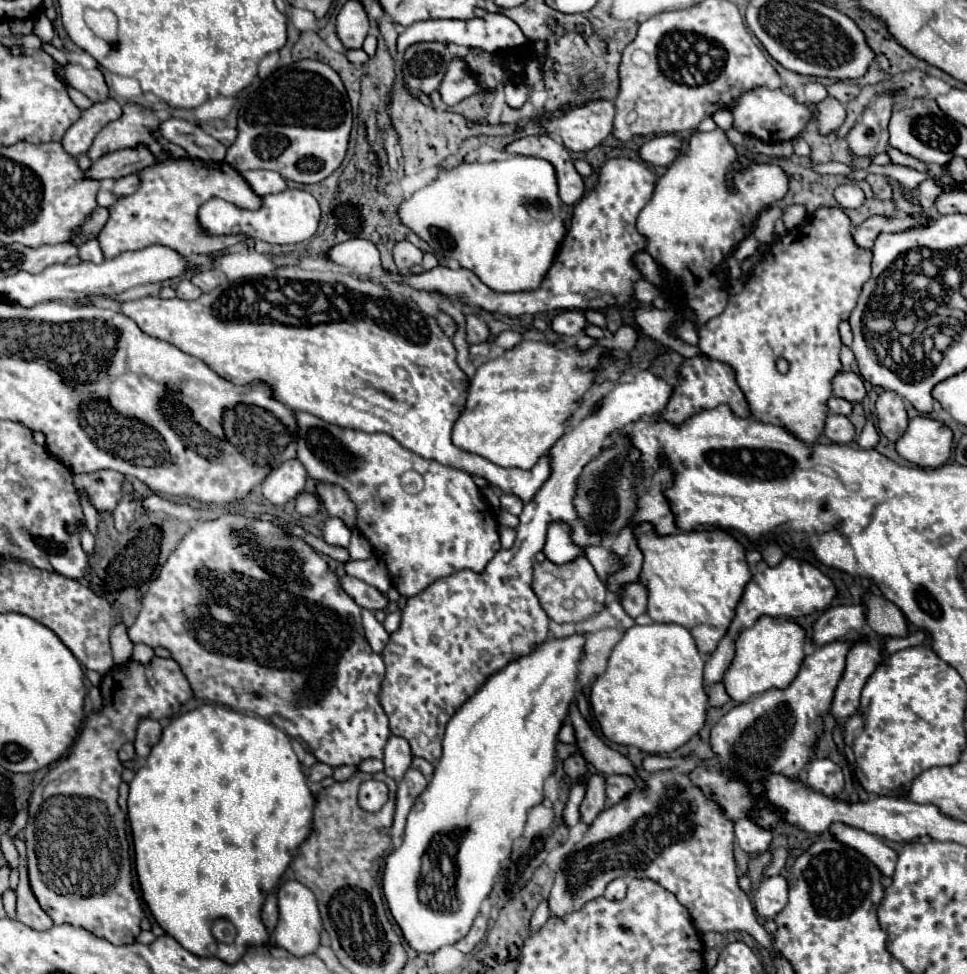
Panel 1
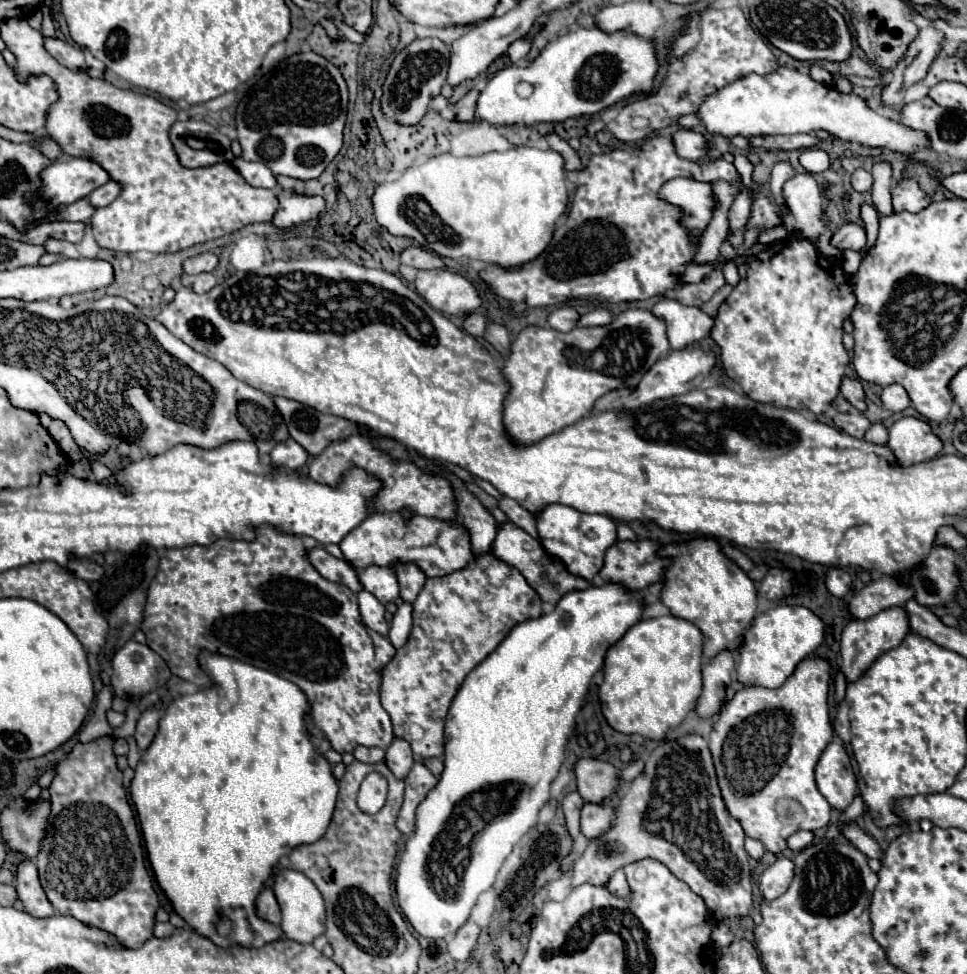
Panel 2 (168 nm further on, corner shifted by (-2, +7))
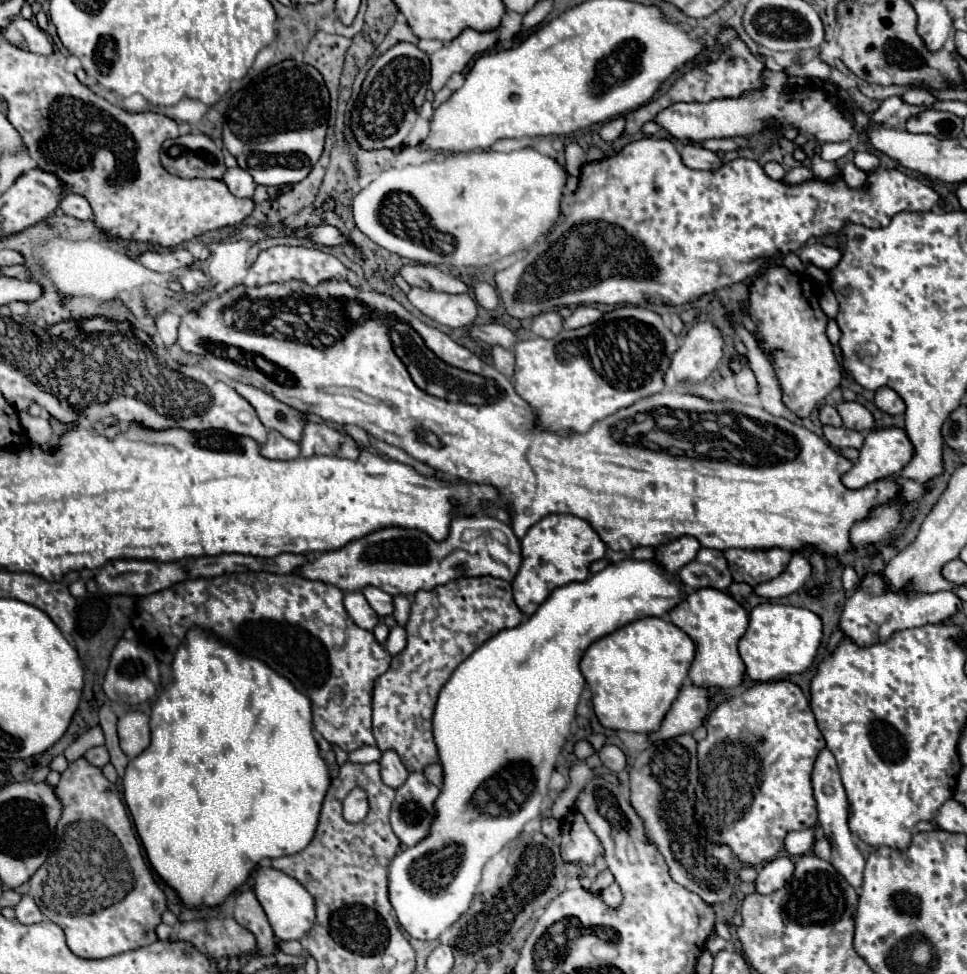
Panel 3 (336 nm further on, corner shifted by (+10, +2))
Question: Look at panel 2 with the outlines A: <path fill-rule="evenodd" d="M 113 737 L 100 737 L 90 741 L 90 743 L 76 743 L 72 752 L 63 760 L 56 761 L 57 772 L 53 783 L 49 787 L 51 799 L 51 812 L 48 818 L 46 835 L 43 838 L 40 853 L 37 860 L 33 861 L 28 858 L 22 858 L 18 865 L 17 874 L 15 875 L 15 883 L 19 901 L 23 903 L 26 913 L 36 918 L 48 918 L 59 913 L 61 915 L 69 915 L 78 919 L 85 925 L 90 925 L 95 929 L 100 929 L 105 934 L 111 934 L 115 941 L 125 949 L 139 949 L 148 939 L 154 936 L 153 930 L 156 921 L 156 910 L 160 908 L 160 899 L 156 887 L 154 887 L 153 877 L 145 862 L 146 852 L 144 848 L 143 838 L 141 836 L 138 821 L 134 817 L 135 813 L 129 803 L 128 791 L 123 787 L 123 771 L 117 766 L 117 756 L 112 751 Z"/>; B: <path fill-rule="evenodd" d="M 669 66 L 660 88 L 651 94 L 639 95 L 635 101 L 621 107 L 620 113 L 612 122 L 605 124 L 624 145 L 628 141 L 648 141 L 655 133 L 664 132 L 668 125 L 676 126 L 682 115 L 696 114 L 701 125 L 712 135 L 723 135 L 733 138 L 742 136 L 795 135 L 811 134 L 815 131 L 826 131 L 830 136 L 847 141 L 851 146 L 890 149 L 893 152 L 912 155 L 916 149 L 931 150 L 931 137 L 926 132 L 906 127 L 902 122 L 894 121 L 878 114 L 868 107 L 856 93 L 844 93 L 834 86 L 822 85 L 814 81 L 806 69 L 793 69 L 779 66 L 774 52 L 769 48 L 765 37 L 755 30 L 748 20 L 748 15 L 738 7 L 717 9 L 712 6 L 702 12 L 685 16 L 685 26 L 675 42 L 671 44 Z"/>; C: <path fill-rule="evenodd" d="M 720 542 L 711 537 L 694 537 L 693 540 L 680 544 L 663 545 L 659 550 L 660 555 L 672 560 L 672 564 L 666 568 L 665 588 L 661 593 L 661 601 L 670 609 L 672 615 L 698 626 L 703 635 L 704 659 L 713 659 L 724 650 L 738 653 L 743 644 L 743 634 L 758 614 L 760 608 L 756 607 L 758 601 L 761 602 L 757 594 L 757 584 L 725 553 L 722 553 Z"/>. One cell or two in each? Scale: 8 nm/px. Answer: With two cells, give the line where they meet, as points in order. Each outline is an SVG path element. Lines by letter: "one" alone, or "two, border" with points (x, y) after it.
A: two, border (36, 861), (41, 888), (47, 900), (58, 912)
B: two, border (779, 66), (766, 74), (751, 72), (725, 84), (710, 94), (699, 105), (696, 113)
C: one

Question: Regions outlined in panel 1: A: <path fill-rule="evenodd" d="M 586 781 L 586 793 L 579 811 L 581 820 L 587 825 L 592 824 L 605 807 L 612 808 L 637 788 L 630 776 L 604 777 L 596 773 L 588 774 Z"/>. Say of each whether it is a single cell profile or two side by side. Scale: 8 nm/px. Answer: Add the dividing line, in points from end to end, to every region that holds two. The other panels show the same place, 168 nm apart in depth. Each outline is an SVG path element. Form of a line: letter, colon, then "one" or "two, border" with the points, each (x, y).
A: two, border (606, 777), (604, 790), (605, 806)

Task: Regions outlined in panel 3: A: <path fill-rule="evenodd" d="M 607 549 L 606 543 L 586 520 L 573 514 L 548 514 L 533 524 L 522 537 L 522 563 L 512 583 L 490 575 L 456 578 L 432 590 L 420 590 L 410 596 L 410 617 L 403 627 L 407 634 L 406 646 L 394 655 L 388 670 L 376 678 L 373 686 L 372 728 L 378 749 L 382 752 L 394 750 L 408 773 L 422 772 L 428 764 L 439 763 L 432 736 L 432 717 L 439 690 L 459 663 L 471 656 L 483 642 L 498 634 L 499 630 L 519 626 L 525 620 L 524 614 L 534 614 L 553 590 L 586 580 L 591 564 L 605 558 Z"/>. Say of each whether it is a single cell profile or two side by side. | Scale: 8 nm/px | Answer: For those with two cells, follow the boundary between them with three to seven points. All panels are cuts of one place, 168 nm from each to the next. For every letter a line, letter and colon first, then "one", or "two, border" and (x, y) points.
A: two, border (511, 583), (513, 600), (524, 613)

